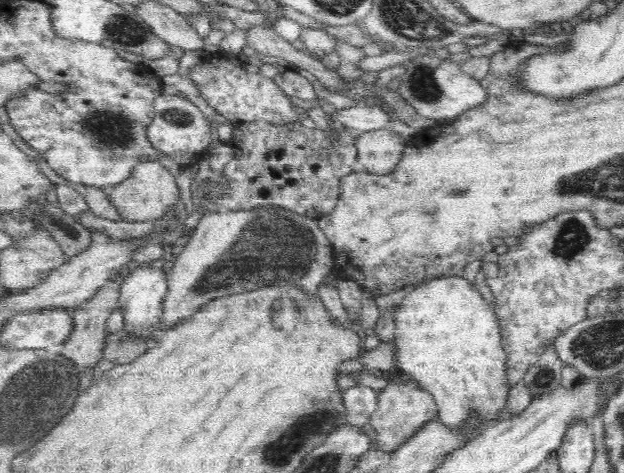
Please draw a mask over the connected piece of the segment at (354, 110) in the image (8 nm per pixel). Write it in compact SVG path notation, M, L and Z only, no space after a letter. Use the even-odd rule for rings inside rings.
M357 103L352 107L338 109L331 118L331 122L336 120L357 133L378 130L382 127L387 128L391 121L389 115L382 107Z

